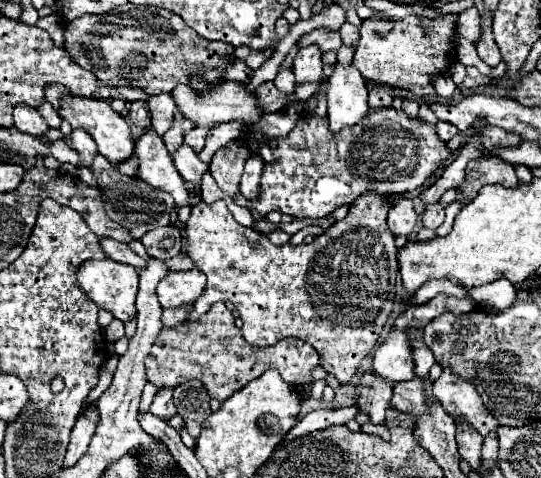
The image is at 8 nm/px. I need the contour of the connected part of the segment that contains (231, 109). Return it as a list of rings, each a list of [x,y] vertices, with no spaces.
[[[224,80],[218,86],[214,86],[212,90],[200,92],[194,90],[190,84],[178,84],[172,92],[170,92],[172,100],[176,102],[178,110],[182,112],[182,116],[190,118],[196,126],[220,126],[224,122],[232,122],[232,120],[240,120],[248,126],[256,124],[262,120],[262,110],[258,110],[258,106],[254,106],[254,92],[248,90],[246,84],[242,82],[232,82],[232,80]]]

